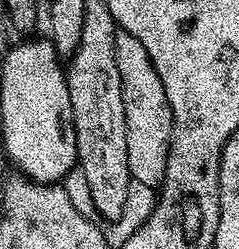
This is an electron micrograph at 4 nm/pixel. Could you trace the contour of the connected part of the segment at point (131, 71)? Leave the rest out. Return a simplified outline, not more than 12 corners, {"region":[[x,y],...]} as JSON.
{"region":[[116,33],[133,180],[159,189],[172,111],[146,46]]}

